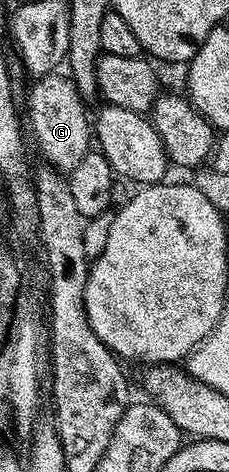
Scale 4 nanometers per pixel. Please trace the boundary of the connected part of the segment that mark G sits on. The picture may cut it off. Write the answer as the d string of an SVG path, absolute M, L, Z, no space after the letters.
M55 71L48 77L39 77L33 82L34 86L30 89L30 98L26 101L26 111L24 107L24 117L30 120L28 123L28 133L34 136L34 145L42 152L42 157L47 166L53 167L59 171L68 171L72 167L76 167L76 163L80 163L80 159L84 159L86 153L92 149L92 121L88 116L86 118L87 102L76 91L74 82L69 76L63 75L61 72Z

